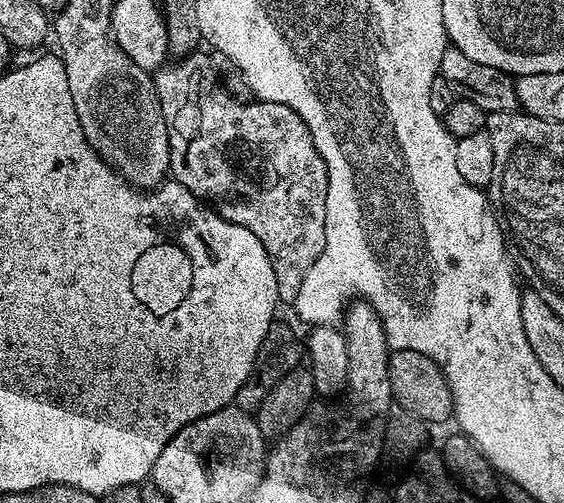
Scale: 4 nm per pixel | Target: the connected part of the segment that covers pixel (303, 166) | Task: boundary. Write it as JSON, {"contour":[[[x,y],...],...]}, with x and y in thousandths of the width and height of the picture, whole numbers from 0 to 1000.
{"contour":[[[348,105],[332,109],[326,117],[298,123],[294,129],[273,143],[271,163],[275,169],[275,191],[282,197],[285,225],[293,237],[296,262],[300,264],[300,296],[303,298],[301,354],[316,364],[333,390],[353,400],[365,400],[378,408],[379,417],[392,431],[427,447],[433,459],[441,461],[447,475],[459,481],[459,489],[470,495],[470,503],[480,513],[484,543],[491,543],[491,583],[496,596],[509,606],[521,604],[527,583],[534,577],[534,559],[541,559],[541,543],[548,543],[548,533],[555,529],[555,519],[569,511],[569,495],[576,495],[576,392],[580,390],[580,338],[573,326],[569,304],[562,304],[562,288],[555,288],[555,272],[520,217],[496,205],[470,205],[465,201],[447,201],[429,205],[415,197],[408,185],[397,177],[388,163],[388,145],[383,127],[374,125],[372,107]]]}

